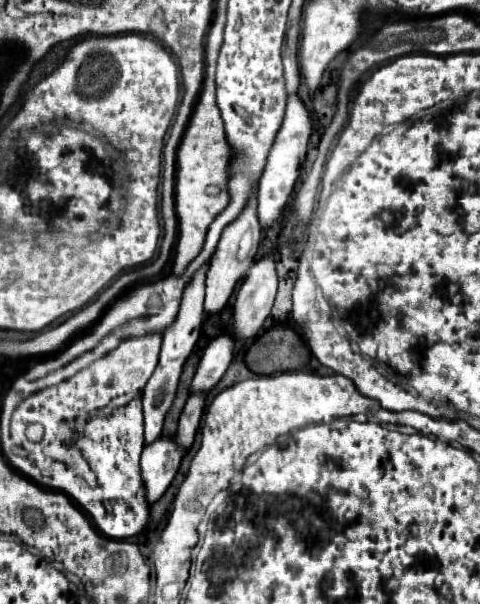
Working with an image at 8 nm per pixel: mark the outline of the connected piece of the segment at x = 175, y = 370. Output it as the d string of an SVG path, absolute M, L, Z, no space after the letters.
M207 266L201 268L191 284L185 288L183 300L181 300L181 310L177 314L177 320L173 322L173 326L165 332L163 336L163 344L161 344L161 352L159 352L159 364L153 372L153 376L149 378L145 390L143 390L143 416L145 416L145 446L149 446L151 442L155 442L161 436L161 428L163 428L163 420L167 410L173 404L175 392L177 392L177 384L179 384L179 376L183 370L185 360L189 358L195 342L199 340L201 334L201 324L203 324L203 288L205 288L205 274L207 274Z

